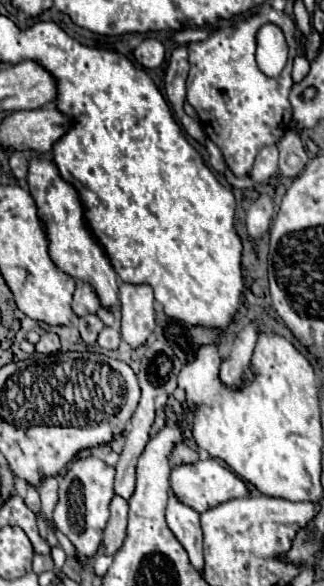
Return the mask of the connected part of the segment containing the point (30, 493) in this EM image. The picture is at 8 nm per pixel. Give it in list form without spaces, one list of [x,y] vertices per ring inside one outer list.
[[[24,486],[24,502],[26,502],[26,506],[32,510],[32,512],[36,512],[36,516],[40,514],[40,496],[38,496],[38,490],[36,488],[30,488],[30,486]]]

